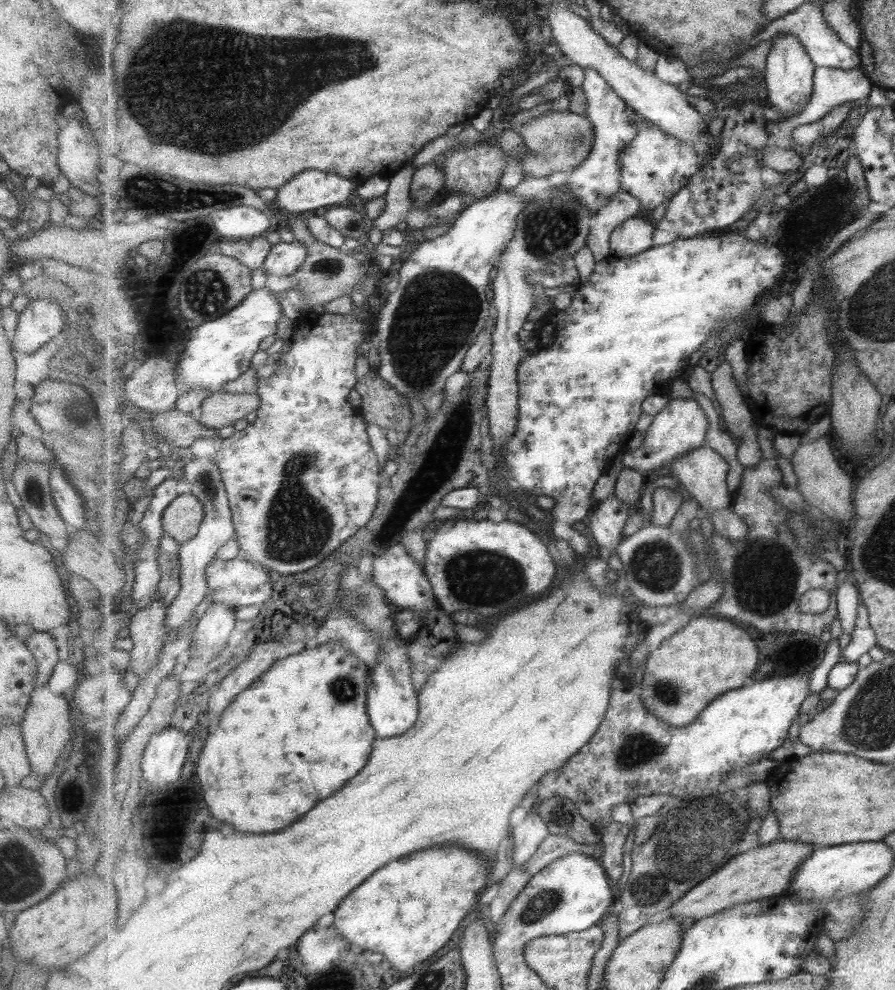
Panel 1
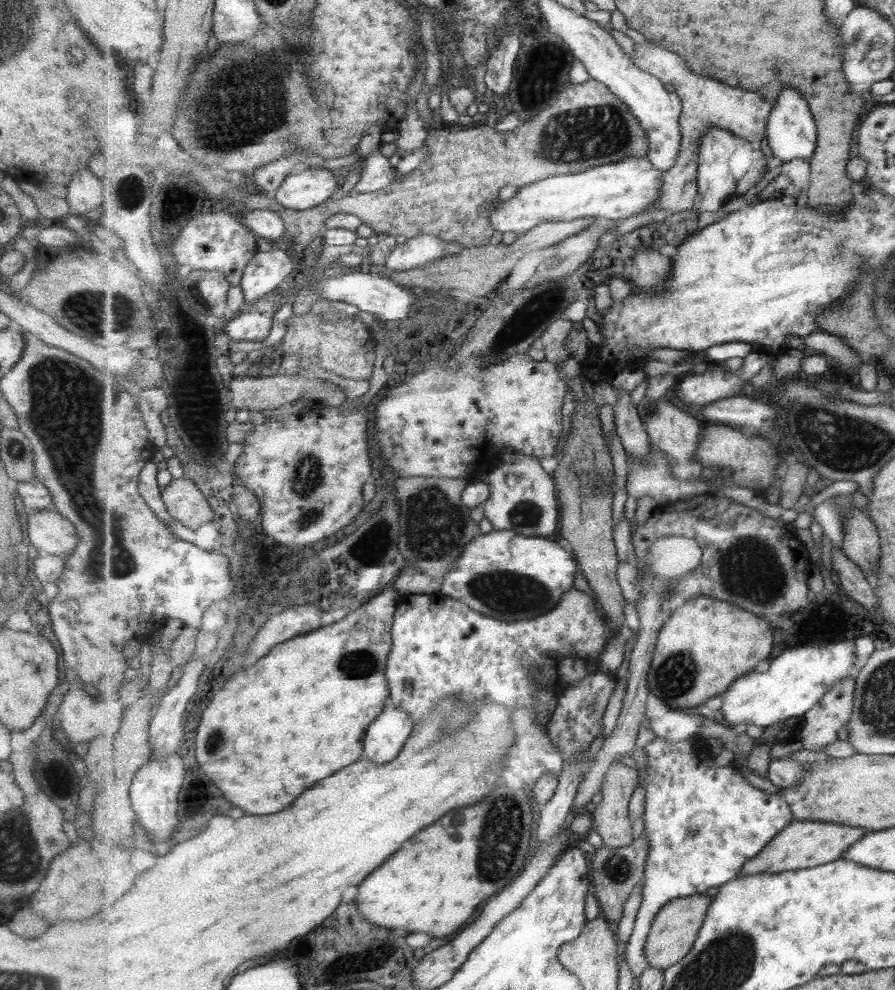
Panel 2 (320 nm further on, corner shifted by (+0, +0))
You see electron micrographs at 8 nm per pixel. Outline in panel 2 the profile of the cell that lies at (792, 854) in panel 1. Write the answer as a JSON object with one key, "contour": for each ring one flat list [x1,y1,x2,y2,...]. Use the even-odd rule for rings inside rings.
{"contour":[[795,821,780,833,740,871,740,876,759,873,782,873,824,865,842,856,867,834,863,828,827,821]]}

